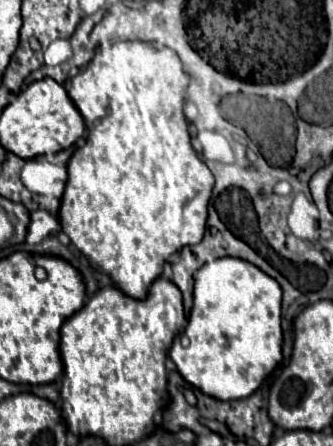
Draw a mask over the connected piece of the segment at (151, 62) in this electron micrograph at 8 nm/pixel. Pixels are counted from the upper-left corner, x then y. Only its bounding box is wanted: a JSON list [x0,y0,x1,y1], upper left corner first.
[58,42,214,298]

